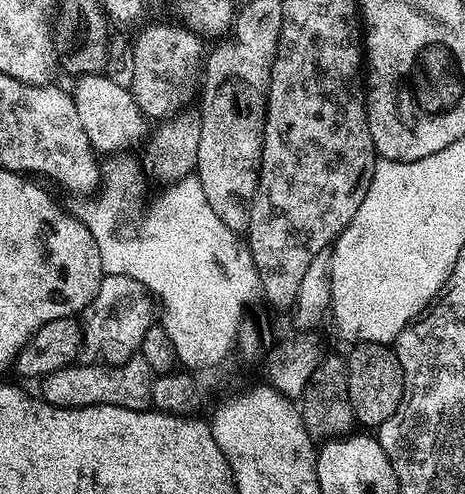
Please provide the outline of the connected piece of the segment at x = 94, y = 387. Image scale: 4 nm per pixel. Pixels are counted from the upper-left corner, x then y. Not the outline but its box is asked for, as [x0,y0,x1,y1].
[39,355,153,411]

